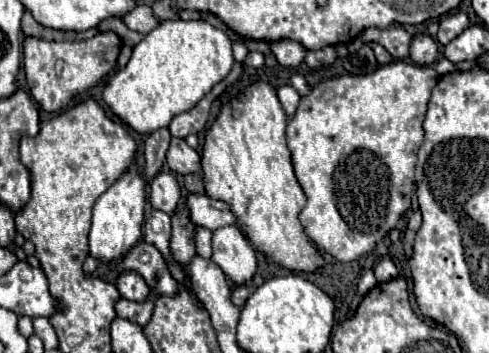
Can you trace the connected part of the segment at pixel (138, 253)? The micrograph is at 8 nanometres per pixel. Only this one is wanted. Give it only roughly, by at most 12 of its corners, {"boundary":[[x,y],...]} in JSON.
{"boundary":[[146,241],[116,261],[118,273],[136,271],[158,295],[179,284],[164,255]]}

